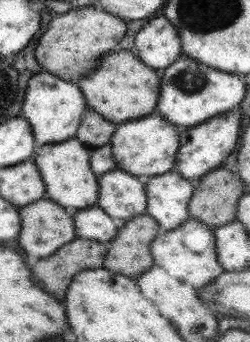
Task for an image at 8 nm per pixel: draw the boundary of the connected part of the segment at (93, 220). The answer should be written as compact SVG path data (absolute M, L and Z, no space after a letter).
M99 206L76 210L72 212L73 223L75 223L75 237L93 239L97 243L110 241L117 233L118 222L112 220Z

